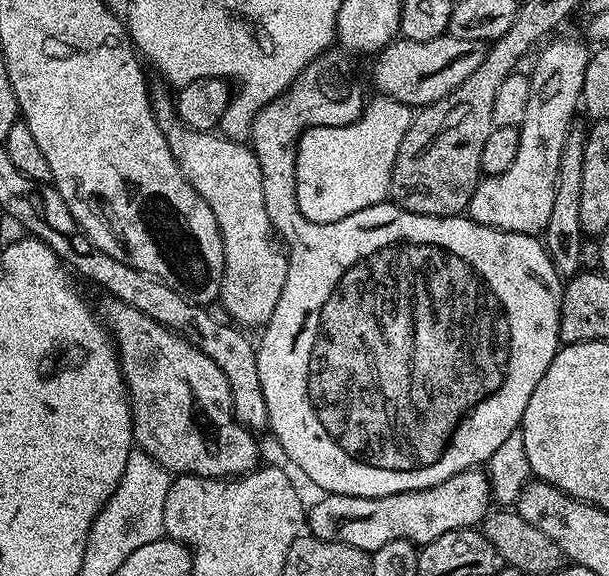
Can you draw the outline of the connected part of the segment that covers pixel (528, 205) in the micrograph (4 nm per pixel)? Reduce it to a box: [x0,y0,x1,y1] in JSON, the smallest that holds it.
[467,38,591,236]

